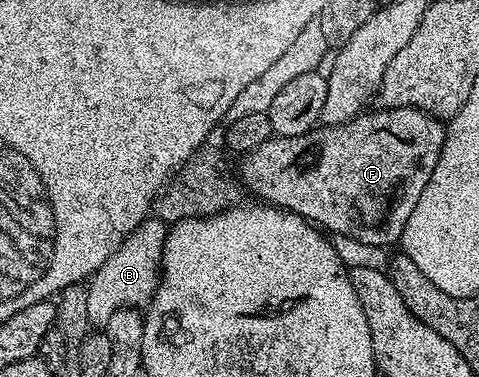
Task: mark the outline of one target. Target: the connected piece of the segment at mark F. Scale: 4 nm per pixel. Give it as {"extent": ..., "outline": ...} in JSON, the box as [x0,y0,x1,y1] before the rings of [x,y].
{"extent":[240,106,447,246],"outline":[[[410,106],[376,109],[337,126],[318,125],[303,136],[269,138],[240,159],[240,185],[258,194],[262,203],[298,214],[330,235],[342,234],[365,246],[400,243],[403,228],[407,228],[407,220],[411,220],[411,212],[415,212],[415,204],[419,204],[419,196],[423,196],[435,164],[439,164],[447,126],[442,119]]]}

